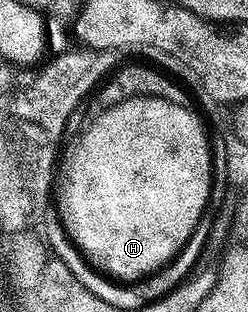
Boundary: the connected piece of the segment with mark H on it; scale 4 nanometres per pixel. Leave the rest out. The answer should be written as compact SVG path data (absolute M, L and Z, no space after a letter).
M135 97L129 101L118 103L114 107L103 110L92 121L92 126L80 137L80 142L72 149L68 157L68 166L64 169L64 182L59 182L60 198L55 198L54 205L60 208L60 221L64 224L66 232L72 236L72 241L77 250L100 273L112 279L119 279L124 283L132 283L137 279L144 279L149 274L161 270L168 262L179 253L184 244L190 239L195 225L199 221L204 209L208 205L208 197L211 195L211 183L213 174L212 151L210 148L209 134L204 134L204 125L195 117L195 112L186 107L178 107L178 103L170 103L161 97Z

